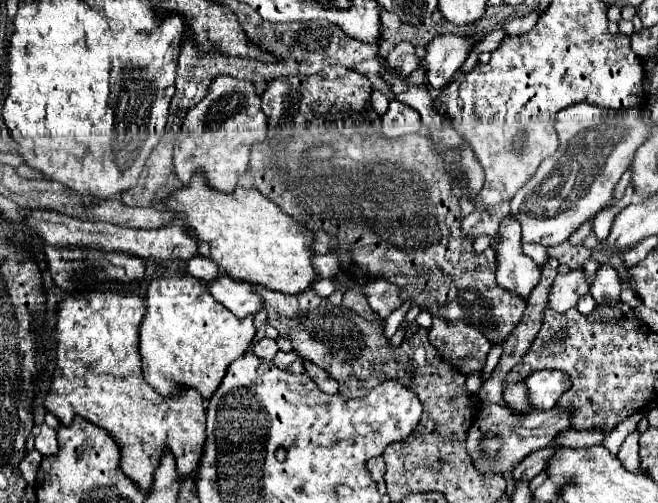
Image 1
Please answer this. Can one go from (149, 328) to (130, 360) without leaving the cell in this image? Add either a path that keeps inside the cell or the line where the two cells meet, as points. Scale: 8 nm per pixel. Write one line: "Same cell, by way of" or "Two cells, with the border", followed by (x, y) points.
Two cells, with the border (145, 297), (146, 312), (140, 323), (138, 345), (142, 371), (146, 381), (160, 395), (173, 396), (176, 392)

